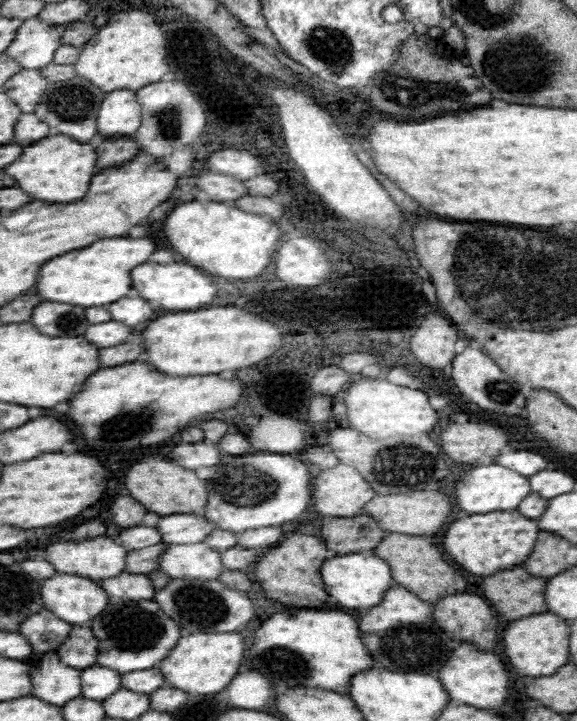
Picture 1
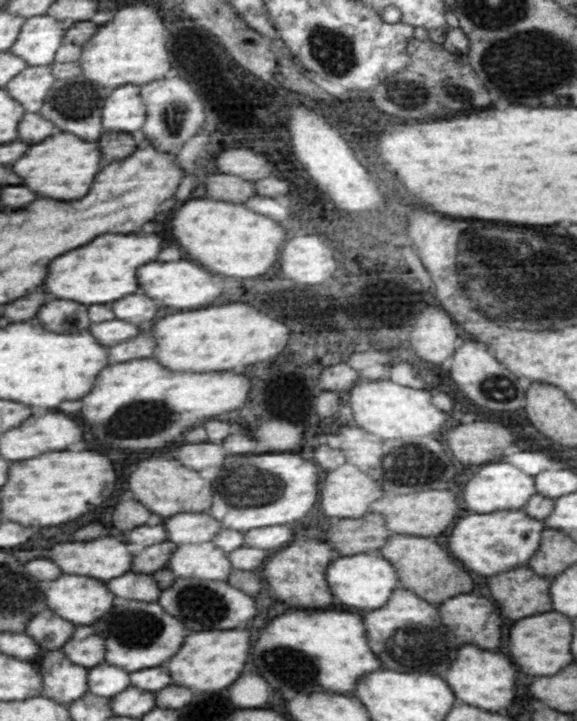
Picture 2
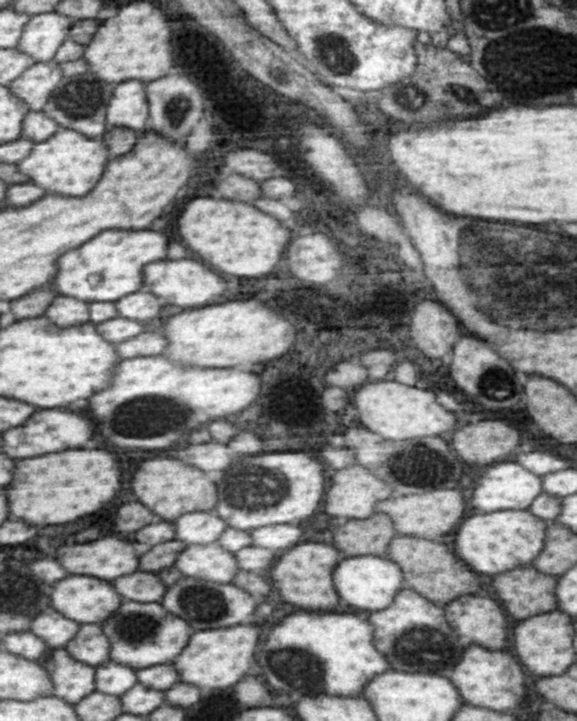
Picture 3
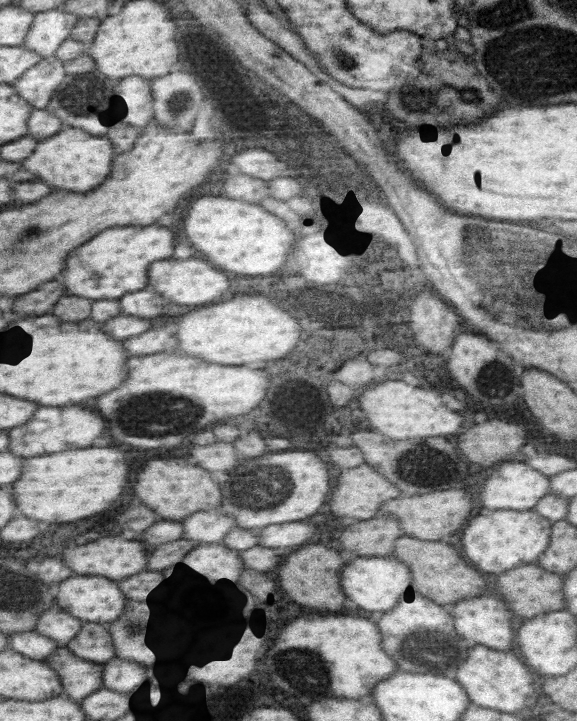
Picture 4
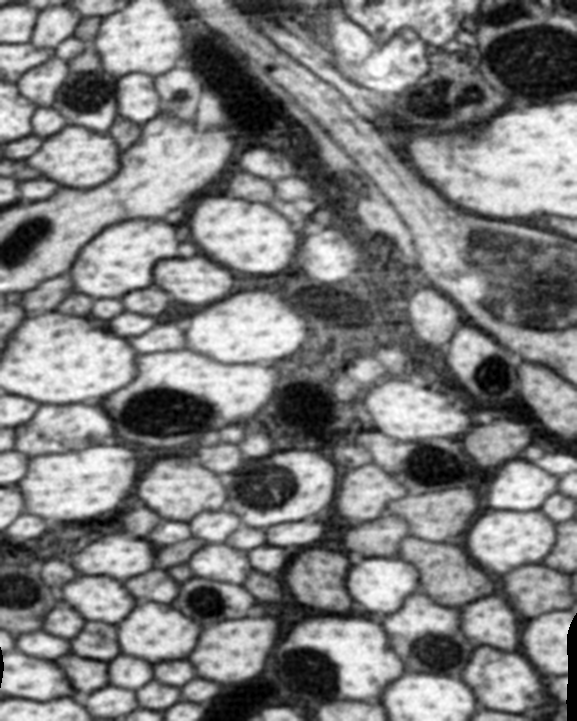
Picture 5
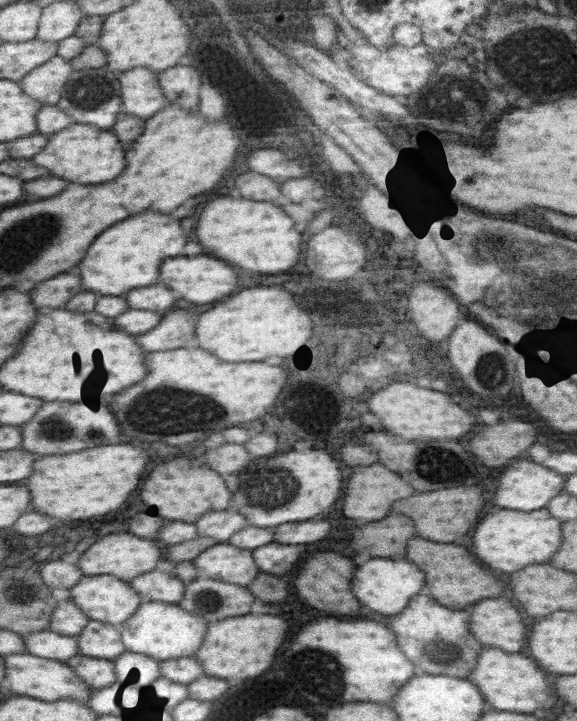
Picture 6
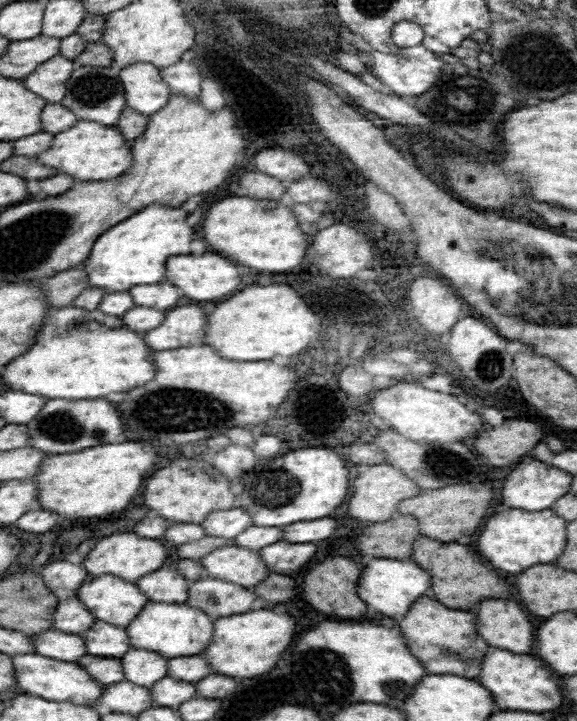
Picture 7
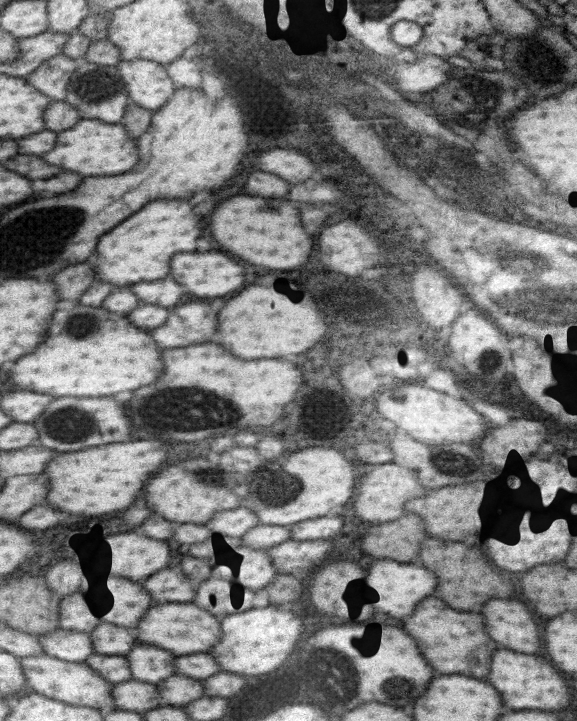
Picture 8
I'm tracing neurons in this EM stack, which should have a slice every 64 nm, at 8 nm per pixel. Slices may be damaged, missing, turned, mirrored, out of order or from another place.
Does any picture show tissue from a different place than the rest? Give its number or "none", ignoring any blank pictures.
none

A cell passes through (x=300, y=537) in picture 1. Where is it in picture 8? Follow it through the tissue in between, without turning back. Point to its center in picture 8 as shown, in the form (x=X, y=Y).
(x=337, y=590)

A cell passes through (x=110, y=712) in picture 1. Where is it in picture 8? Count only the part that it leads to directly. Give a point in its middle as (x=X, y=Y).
(x=179, y=691)

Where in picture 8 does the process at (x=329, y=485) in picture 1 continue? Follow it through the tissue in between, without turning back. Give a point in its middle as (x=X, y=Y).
(x=383, y=492)

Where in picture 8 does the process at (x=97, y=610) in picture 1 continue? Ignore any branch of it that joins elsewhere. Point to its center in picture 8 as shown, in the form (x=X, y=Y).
(x=123, y=602)

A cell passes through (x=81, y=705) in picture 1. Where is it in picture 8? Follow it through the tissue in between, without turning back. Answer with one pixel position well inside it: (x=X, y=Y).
(x=134, y=695)

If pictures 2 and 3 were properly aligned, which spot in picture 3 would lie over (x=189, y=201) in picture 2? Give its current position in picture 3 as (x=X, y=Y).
(x=189, y=201)

